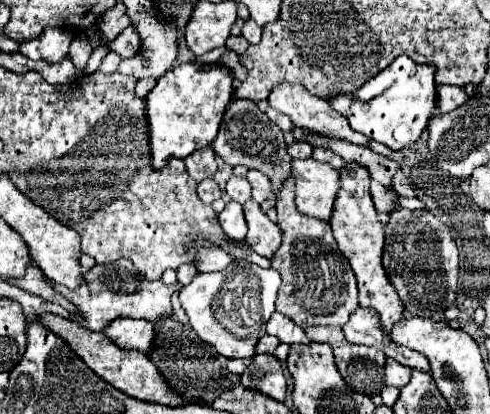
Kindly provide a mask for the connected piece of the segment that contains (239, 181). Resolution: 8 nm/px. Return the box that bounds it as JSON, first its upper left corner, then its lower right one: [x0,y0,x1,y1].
[226,177,252,203]

